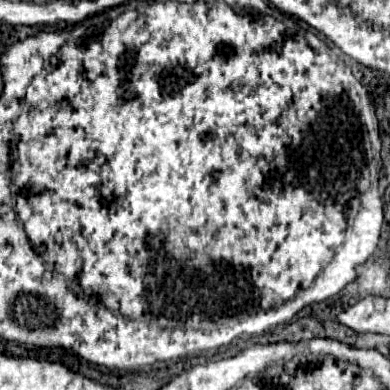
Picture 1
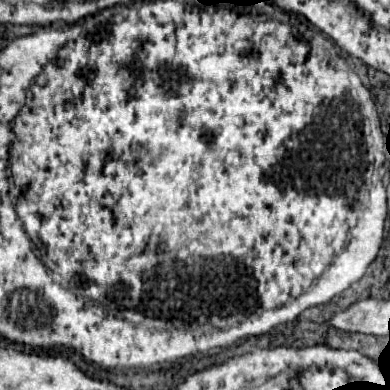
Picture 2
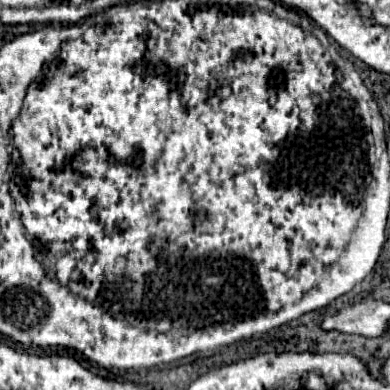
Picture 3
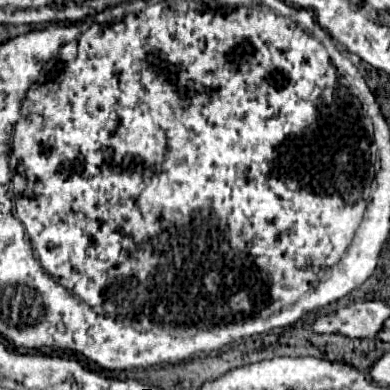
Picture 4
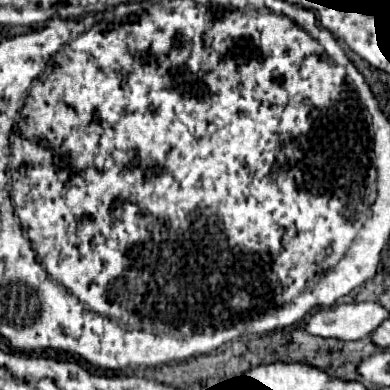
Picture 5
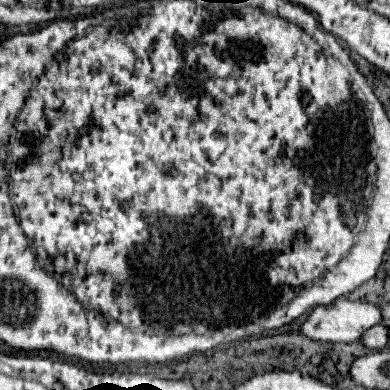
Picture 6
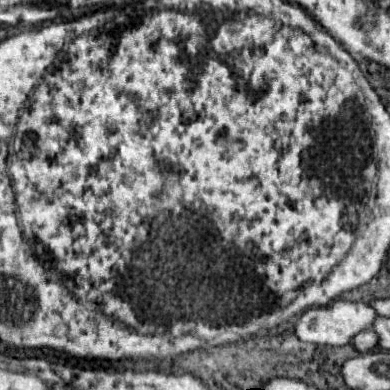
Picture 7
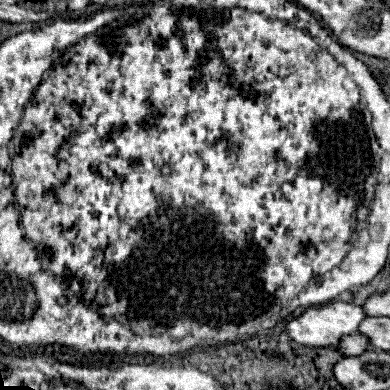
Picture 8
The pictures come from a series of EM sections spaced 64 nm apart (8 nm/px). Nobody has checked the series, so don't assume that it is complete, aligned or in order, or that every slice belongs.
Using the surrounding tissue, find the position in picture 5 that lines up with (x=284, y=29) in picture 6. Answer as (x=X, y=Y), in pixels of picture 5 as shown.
(x=284, y=29)

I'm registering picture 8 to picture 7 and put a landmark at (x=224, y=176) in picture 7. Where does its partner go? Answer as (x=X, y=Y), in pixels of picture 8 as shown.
(x=224, y=176)

